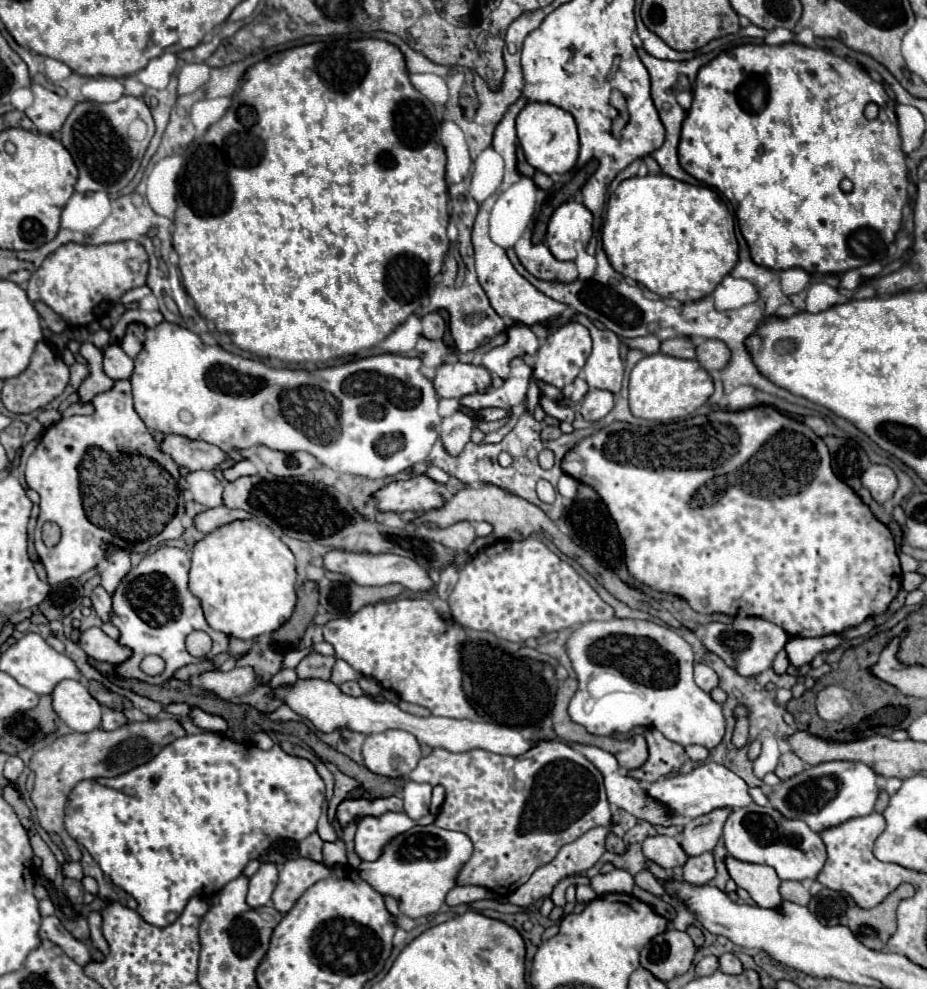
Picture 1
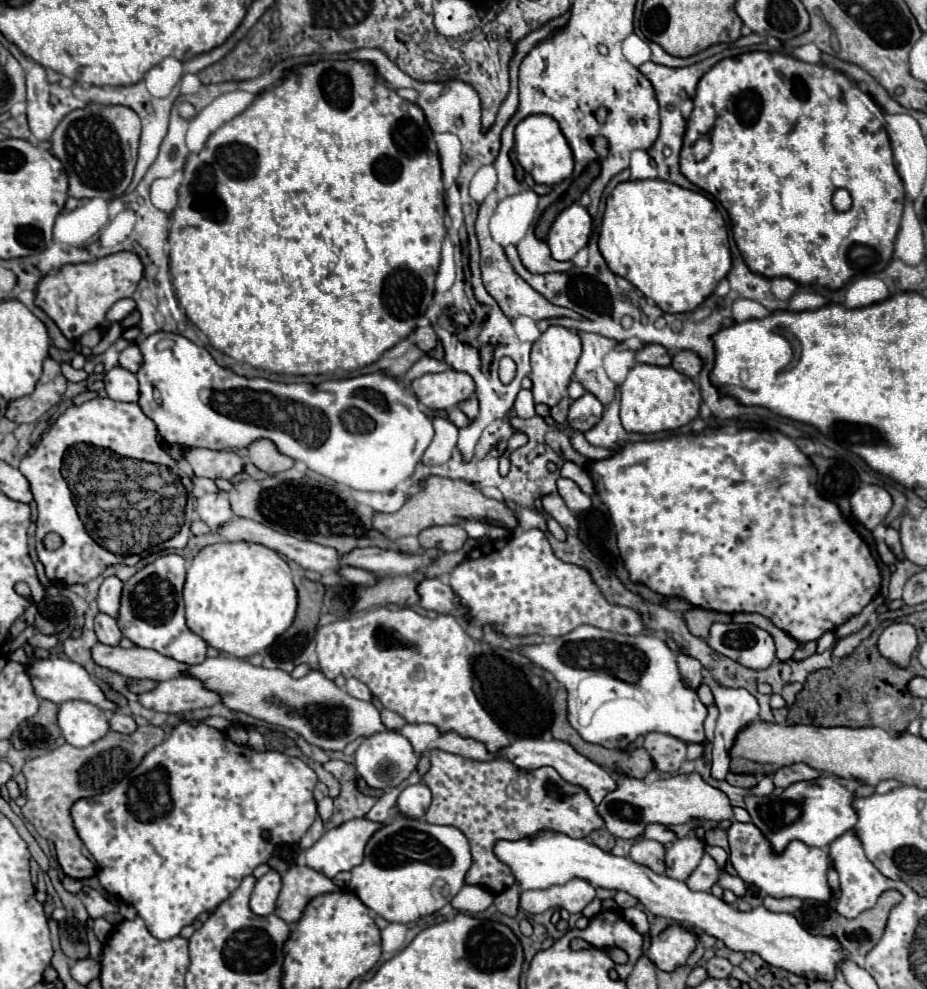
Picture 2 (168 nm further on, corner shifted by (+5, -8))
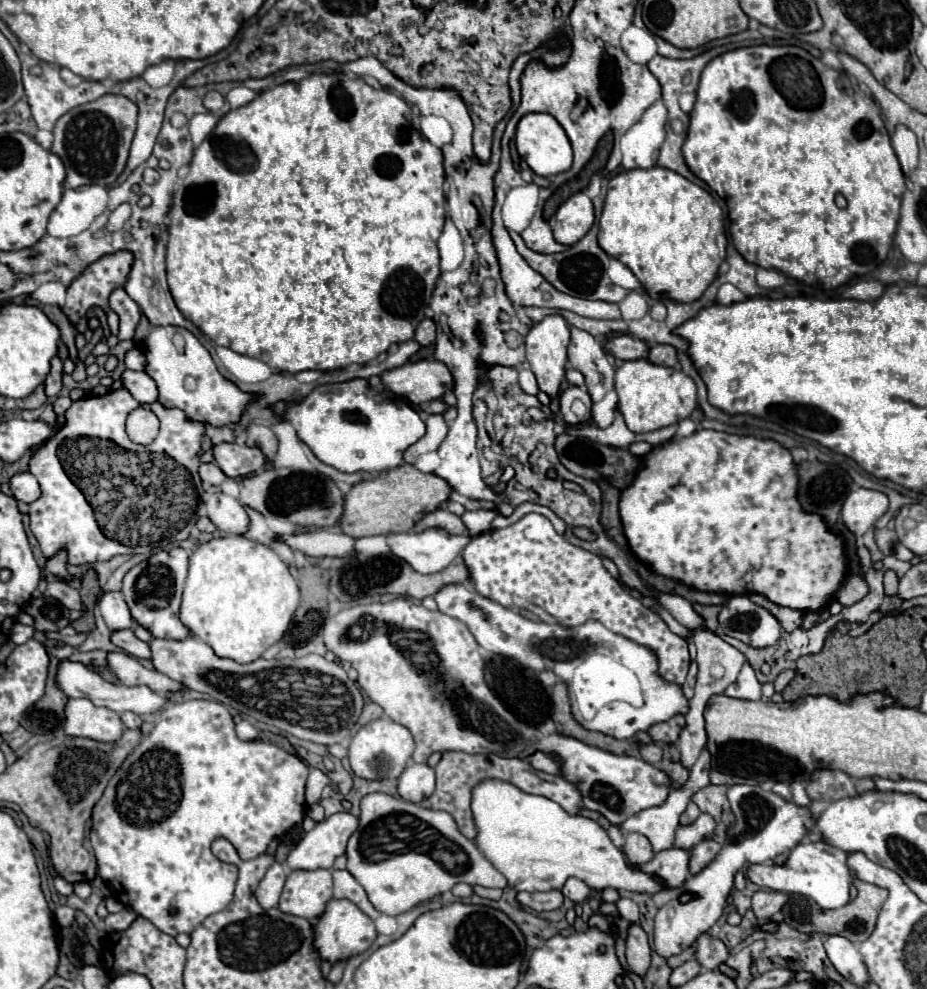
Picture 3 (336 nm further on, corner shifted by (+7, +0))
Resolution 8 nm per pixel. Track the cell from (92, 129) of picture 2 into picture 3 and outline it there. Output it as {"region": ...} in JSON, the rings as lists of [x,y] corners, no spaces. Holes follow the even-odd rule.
{"region":[[[106,94],[94,102],[82,104],[58,118],[54,126],[52,152],[60,156],[66,166],[64,188],[80,188],[86,184],[112,186],[116,178],[124,172],[130,142],[136,132],[138,108],[126,96]]]}

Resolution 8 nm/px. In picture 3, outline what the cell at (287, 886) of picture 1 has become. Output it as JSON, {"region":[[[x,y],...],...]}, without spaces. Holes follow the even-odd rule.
{"region":[[[292,870],[286,878],[278,908],[292,916],[316,920],[324,912],[324,904],[332,898],[332,872],[330,870]]]}

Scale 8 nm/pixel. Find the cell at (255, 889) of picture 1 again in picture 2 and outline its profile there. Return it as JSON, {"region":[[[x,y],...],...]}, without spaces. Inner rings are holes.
{"region":[[[270,870],[268,874],[264,874],[256,882],[252,898],[250,898],[252,912],[258,916],[272,914],[276,908],[276,898],[280,894],[280,888],[282,888],[282,880],[280,880],[280,874],[276,870]]]}

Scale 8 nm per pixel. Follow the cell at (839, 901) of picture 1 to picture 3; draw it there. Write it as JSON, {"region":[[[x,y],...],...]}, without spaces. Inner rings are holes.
{"region":[[[856,878],[856,886],[858,886],[858,896],[850,904],[846,904],[838,910],[822,910],[822,908],[818,908],[818,904],[814,900],[794,894],[794,896],[790,896],[790,900],[782,908],[782,920],[788,926],[796,928],[798,932],[808,932],[808,934],[818,932],[818,934],[826,934],[826,936],[838,934],[838,936],[848,938],[854,944],[860,944],[874,932],[876,918],[878,918],[878,912],[884,904],[886,896],[888,896],[888,890],[880,888],[880,886],[874,886],[874,884],[866,884],[858,878]]]}

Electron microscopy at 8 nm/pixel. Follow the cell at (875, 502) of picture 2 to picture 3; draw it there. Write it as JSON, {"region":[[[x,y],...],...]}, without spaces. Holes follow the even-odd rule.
{"region":[[[856,488],[844,500],[842,520],[856,536],[862,536],[868,528],[874,526],[874,522],[886,510],[888,510],[886,494],[870,488]]]}

